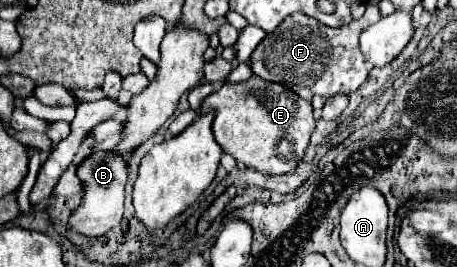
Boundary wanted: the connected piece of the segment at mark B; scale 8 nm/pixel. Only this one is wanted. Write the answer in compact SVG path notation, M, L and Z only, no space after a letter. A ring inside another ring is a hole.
M96 150L76 168L84 190L80 206L70 214L70 226L84 236L104 236L108 230L116 228L124 216L124 186L128 180L128 160L122 154Z

